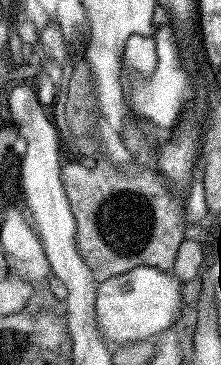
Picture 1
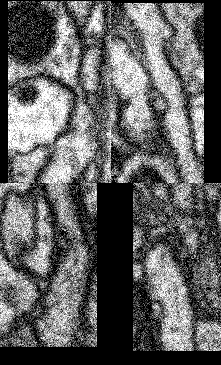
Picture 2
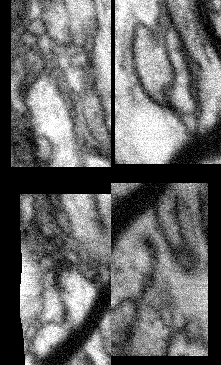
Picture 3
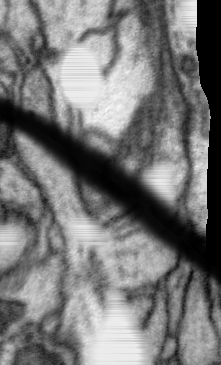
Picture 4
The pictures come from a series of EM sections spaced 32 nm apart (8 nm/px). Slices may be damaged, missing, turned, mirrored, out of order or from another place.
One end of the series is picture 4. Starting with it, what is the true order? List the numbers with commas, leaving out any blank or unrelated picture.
4, 1, 2, 3

